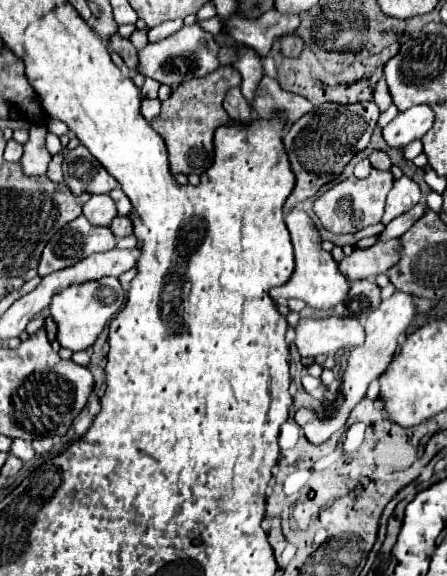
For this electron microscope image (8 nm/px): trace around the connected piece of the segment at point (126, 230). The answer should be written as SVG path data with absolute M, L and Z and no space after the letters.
M116 217L116 219L112 221L110 229L112 229L112 233L114 233L118 239L132 235L132 223L130 223L128 217Z

